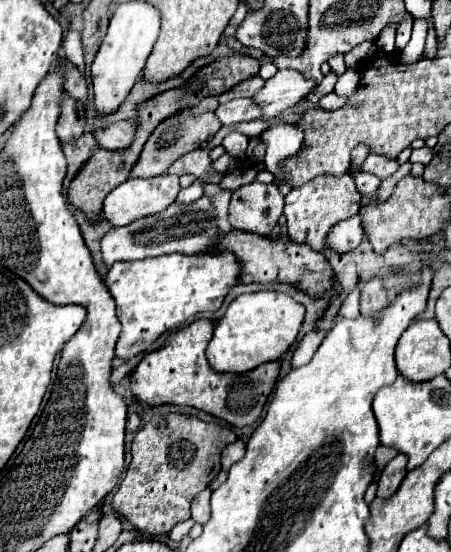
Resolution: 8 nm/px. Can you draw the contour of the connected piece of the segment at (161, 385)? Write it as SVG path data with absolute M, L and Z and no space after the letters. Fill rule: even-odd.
M195 319L183 329L171 333L159 349L147 353L137 365L131 375L131 389L145 407L163 403L189 405L211 413L235 427L251 425L261 415L263 405L267 403L267 397L275 387L281 365L279 361L269 361L241 375L217 373L211 369L205 355L211 335L213 323L209 319Z

